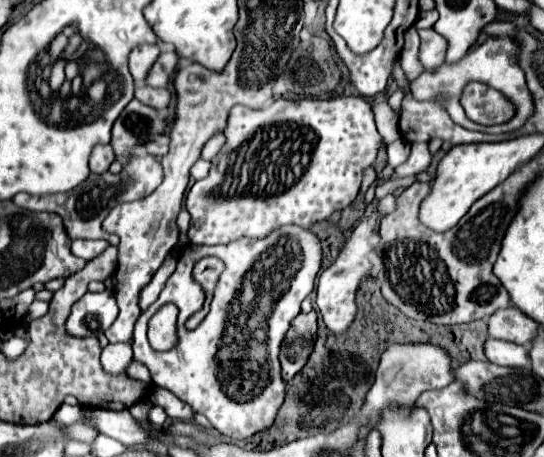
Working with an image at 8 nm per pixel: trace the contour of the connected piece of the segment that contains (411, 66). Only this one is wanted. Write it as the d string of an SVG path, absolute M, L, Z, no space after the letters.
M411 26L405 32L405 46L403 46L403 52L401 52L401 68L405 72L407 82L417 78L423 70L423 64L419 62L417 54L419 54L419 36L417 36L415 26Z

